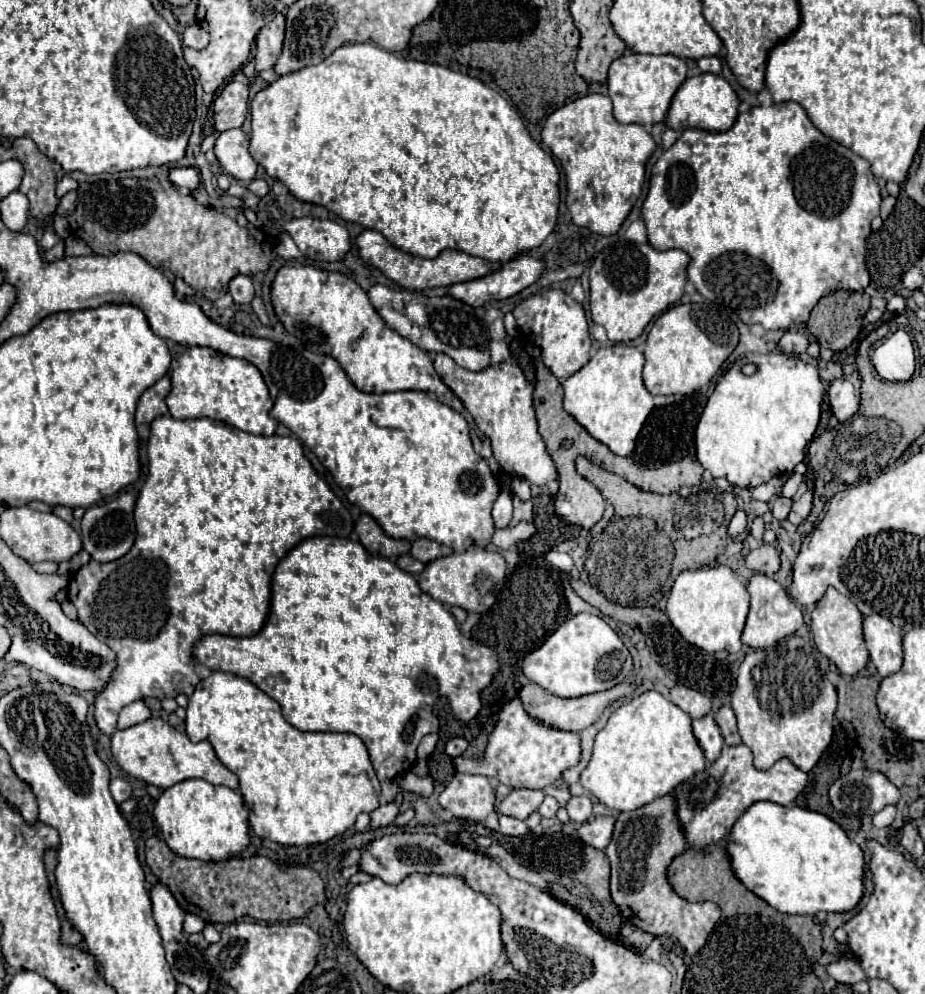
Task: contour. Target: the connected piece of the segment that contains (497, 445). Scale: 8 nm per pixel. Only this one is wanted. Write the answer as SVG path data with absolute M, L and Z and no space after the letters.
M438 352L434 354L434 366L442 382L462 400L464 408L472 414L476 426L490 438L494 458L508 474L516 474L520 478L524 476L530 484L536 486L544 486L556 480L556 466L546 452L542 436L538 434L533 406L534 386L524 378L516 362L500 362L472 372L458 366L450 356Z

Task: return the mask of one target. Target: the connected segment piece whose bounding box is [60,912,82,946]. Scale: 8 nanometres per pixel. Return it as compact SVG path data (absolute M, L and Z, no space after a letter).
M62 912L62 944L66 946L78 946L82 942L82 936L72 928L72 924L66 920L64 912Z

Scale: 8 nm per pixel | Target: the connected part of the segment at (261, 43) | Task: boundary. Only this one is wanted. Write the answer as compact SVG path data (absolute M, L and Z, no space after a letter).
M278 14L256 36L254 62L256 62L258 72L274 68L274 64L282 52L282 42L284 42L284 16Z

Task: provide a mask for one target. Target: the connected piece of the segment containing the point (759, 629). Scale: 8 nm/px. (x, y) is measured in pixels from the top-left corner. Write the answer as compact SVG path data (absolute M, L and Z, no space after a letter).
M754 574L746 582L746 590L750 594L750 612L746 618L746 626L742 632L742 644L750 648L768 648L774 646L778 640L792 636L802 626L802 612L796 602L788 596L788 592L770 576Z

